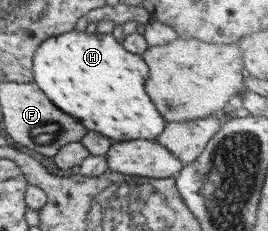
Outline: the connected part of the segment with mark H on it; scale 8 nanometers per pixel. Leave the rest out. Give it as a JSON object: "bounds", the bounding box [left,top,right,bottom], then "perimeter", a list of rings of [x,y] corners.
{"bounds":[32,29,166,142],"perimeter":[[[74,29],[40,42],[32,56],[34,83],[53,106],[77,118],[81,126],[114,142],[151,141],[166,127],[143,90],[147,65],[142,55],[123,50],[111,34]]]}

